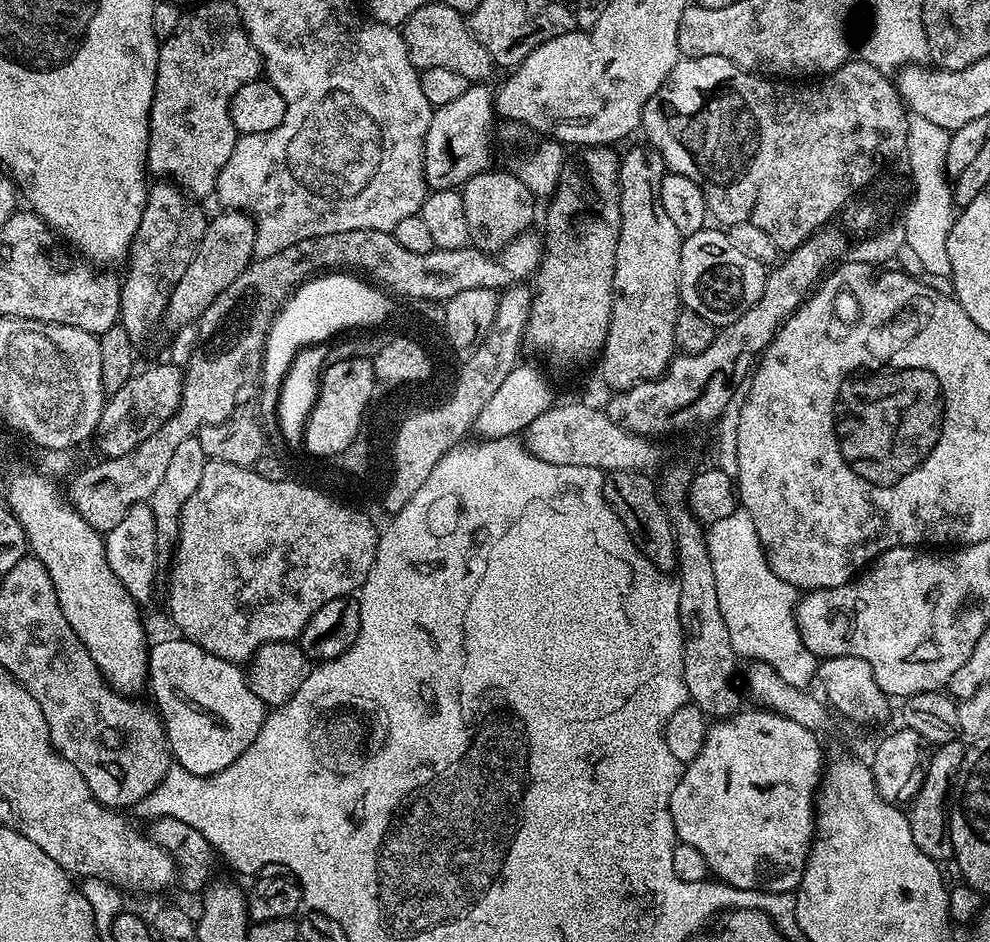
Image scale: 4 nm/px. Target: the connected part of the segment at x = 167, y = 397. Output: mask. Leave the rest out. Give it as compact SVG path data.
M171 362L156 364L145 372L137 371L125 382L122 390L105 399L102 418L94 433L94 445L101 457L121 456L133 452L162 422L172 415L182 387L182 372Z

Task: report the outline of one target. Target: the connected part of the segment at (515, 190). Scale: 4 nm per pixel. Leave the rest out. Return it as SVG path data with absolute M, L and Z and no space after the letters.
M485 170L464 183L462 191L466 202L466 223L470 226L472 244L482 252L497 253L515 236L533 227L532 215L536 212L537 197L512 172Z

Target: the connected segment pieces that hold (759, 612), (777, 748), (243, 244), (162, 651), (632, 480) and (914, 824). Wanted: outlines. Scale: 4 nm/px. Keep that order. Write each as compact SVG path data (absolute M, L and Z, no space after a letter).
M742 506L730 513L722 522L714 522L707 529L708 557L714 568L716 585L720 588L720 609L722 618L730 630L732 645L737 657L744 656L748 662L760 661L768 663L782 676L783 681L802 689L807 689L816 680L818 656L804 645L800 637L800 628L796 625L798 620L798 592L792 585L787 584L768 564L768 555L758 538L758 530L754 530L754 518Z
M741 710L735 716L720 718L709 727L702 750L693 760L687 761L686 767L680 773L678 786L674 786L674 794L670 798L670 814L676 827L676 838L679 843L694 846L694 850L706 858L708 871L717 881L729 884L732 888L754 888L769 894L792 894L800 887L804 876L804 868L808 864L808 850L812 846L816 830L816 810L814 801L822 783L822 773L826 767L826 756L820 753L817 733L799 725L790 718L780 716L769 710Z
M224 210L219 214L221 216L212 216L207 221L196 253L185 274L173 286L163 318L163 323L169 324L169 329L181 328L183 324L196 324L210 302L214 302L214 298L218 298L218 294L222 294L222 290L226 290L226 286L230 286L230 282L234 282L234 278L238 278L254 259L256 223L252 217L246 212L235 210Z
M183 638L160 640L148 649L148 680L150 692L158 715L164 726L164 735L170 749L170 756L179 767L190 770L195 776L213 776L226 770L244 753L258 736L264 725L266 706L250 690L245 669L239 663L223 660Z
M614 470L604 473L604 497L608 505L618 514L622 526L630 534L634 546L651 564L661 572L668 574L677 567L676 535L672 529L672 520L660 501L658 484L649 473L634 470Z
M959 739L951 740L939 745L936 752L927 757L924 769L924 781L918 790L918 794L910 801L906 808L906 815L910 822L910 834L914 834L914 846L922 850L931 860L937 862L951 861L952 839L948 829L948 810L950 807L950 793L958 770L962 766L966 748Z

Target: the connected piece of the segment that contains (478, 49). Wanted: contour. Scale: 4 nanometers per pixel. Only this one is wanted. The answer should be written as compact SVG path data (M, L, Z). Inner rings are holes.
M429 2L402 25L402 35L406 44L406 50L410 54L410 62L417 70L423 70L430 66L446 66L450 70L455 70L457 74L462 74L470 82L484 82L488 75L494 72L494 65L490 58L490 50L474 38L474 34L468 28L467 19L454 10L446 2Z

